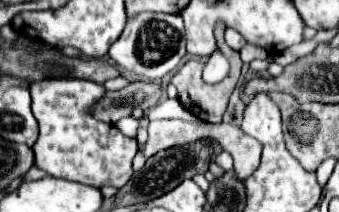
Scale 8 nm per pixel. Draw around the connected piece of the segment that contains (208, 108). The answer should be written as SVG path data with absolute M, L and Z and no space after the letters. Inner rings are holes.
M224 48L224 54L226 54L226 58L228 58L228 62L230 62L230 74L228 74L222 82L218 82L218 84L206 84L206 82L202 80L202 66L204 66L204 62L198 62L198 60L188 60L188 62L172 76L172 80L170 80L170 82L176 86L176 90L178 90L178 98L180 98L182 106L184 106L186 110L190 110L194 116L198 116L200 120L204 120L204 122L214 122L214 124L222 122L222 114L226 112L228 100L230 100L230 96L232 96L232 92L234 92L234 86L236 86L238 78L240 78L240 70L242 70L240 54L234 52L232 48Z

